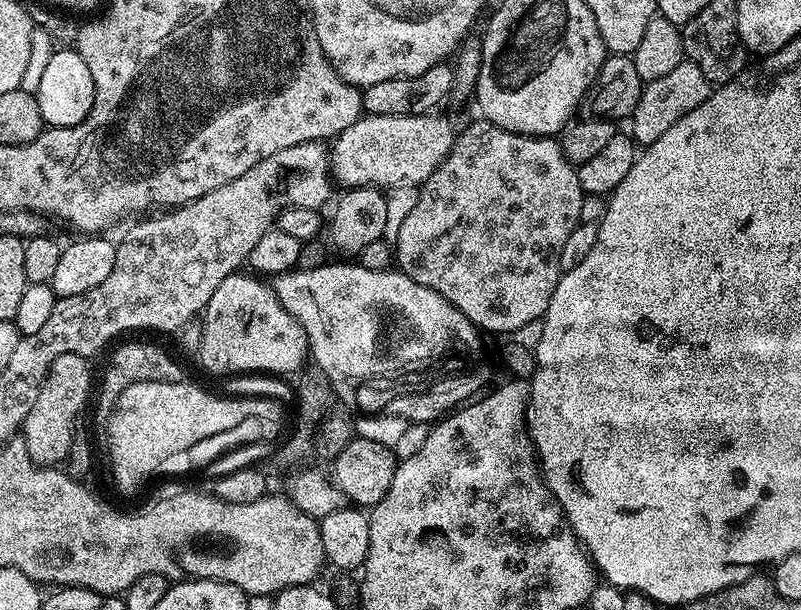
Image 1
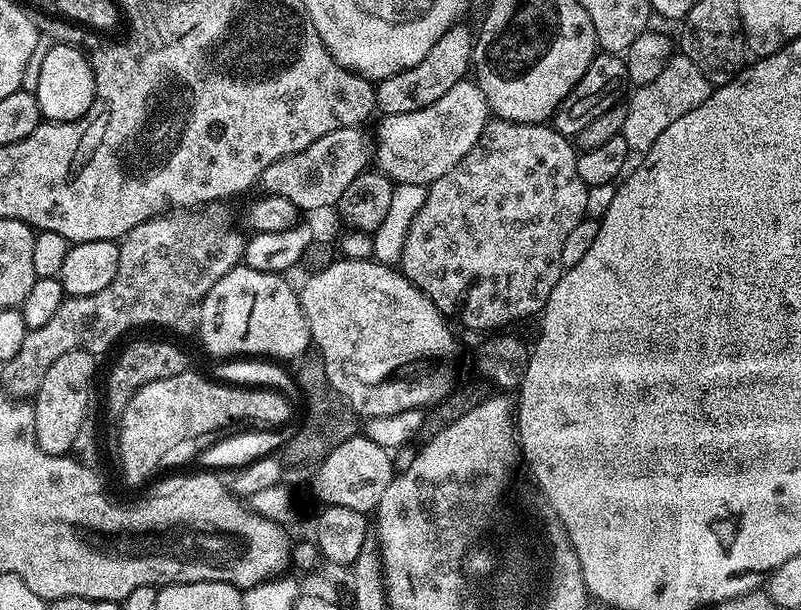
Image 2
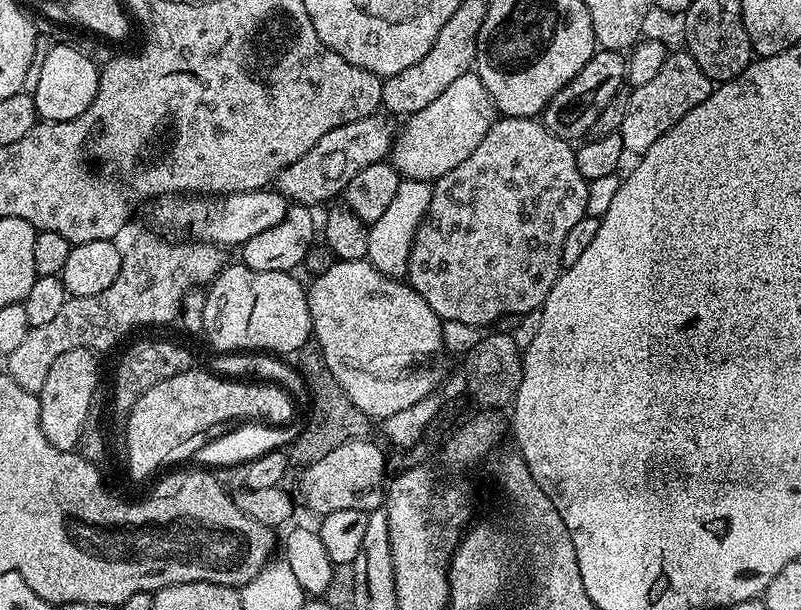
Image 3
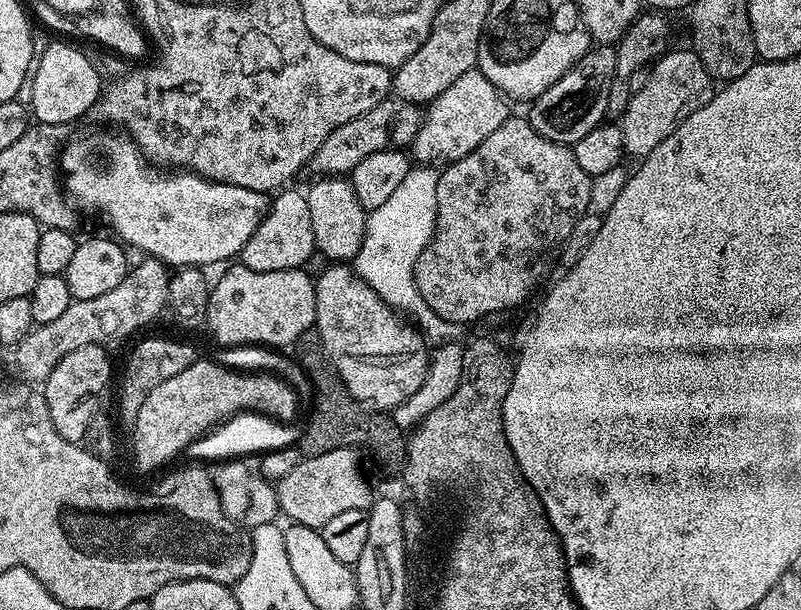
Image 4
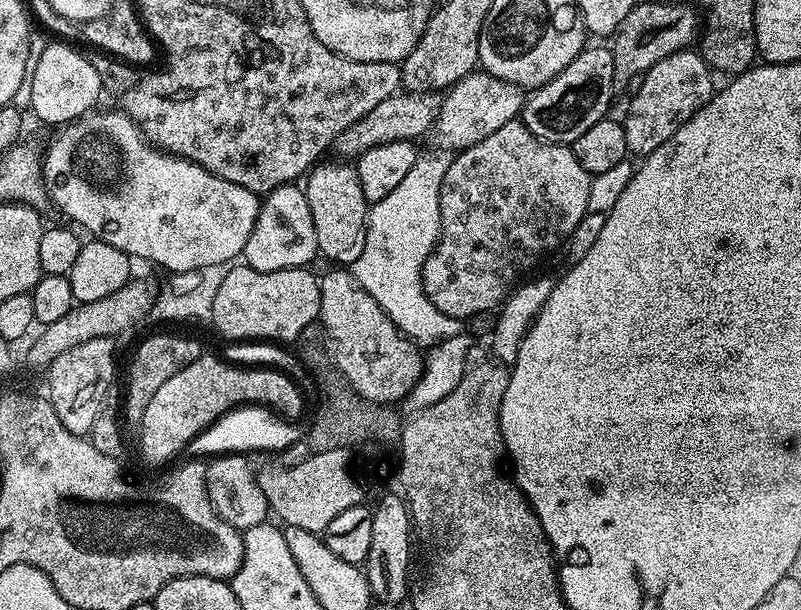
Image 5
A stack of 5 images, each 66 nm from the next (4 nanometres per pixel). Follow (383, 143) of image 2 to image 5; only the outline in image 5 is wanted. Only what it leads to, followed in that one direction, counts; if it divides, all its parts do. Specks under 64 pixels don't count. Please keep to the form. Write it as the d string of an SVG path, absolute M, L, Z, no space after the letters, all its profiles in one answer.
M483 70L468 73L451 86L447 95L449 96L443 97L434 125L436 140L441 144L437 145L444 150L463 150L482 142L482 138L506 126L506 122L517 119L526 99L525 93L518 85L506 82L502 78L494 78Z

